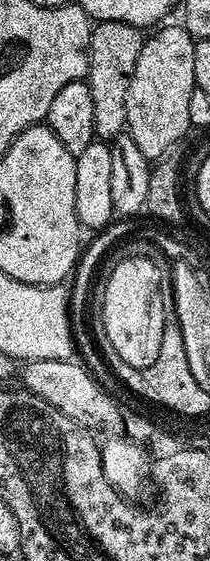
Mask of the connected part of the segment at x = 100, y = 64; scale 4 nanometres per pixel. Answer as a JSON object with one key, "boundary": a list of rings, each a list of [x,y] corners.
{"boundary":[[[96,21],[92,25],[85,81],[89,92],[93,92],[93,128],[98,141],[110,144],[127,129],[125,96],[129,96],[129,80],[144,41],[144,31],[133,24]]]}

